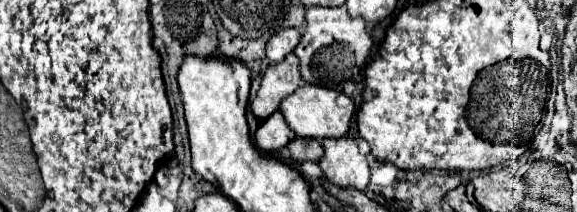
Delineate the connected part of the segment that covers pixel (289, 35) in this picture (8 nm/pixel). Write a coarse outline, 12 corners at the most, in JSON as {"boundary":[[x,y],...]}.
{"boundary":[[282,29],[266,43],[272,63],[282,61],[300,41],[298,29]]}

